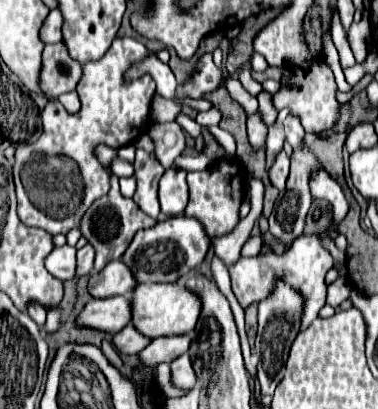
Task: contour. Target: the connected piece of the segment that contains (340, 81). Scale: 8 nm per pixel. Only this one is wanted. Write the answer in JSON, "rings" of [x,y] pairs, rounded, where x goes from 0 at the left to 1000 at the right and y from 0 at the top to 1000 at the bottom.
{"rings":[[[873,73],[854,86],[852,134],[884,181],[894,220],[902,225],[931,220],[934,210],[913,196],[907,169],[899,161],[897,132],[881,108]]]}

